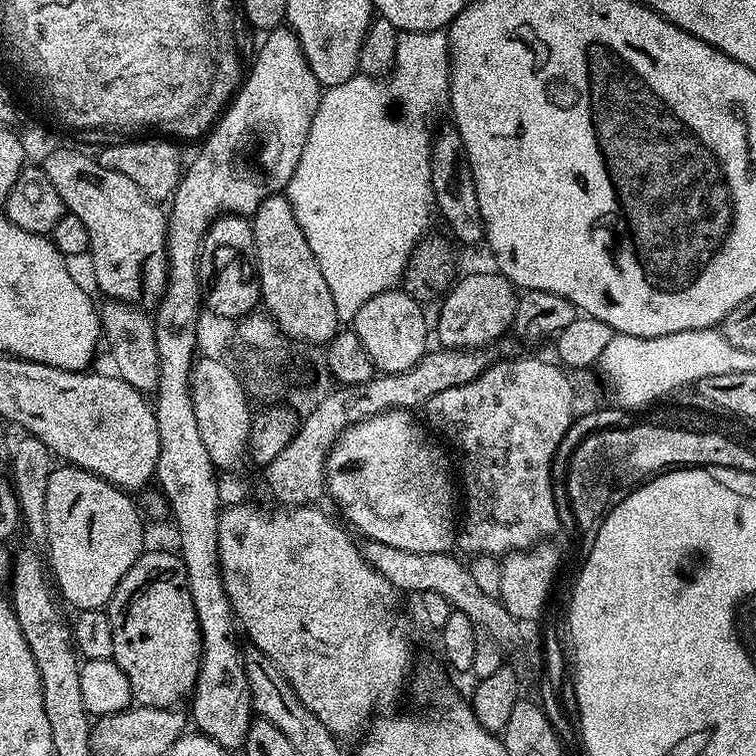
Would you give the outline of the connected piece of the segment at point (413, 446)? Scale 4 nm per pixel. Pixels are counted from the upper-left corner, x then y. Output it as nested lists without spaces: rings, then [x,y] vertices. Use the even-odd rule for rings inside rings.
[[[392,408],[388,412],[379,412],[373,416],[366,416],[356,424],[351,424],[336,437],[331,450],[329,450],[324,461],[324,479],[326,481],[326,492],[330,497],[340,503],[340,512],[361,532],[364,540],[377,540],[386,542],[386,546],[398,546],[398,550],[410,550],[418,554],[430,554],[431,552],[448,552],[458,540],[458,488],[452,485],[452,472],[448,469],[448,456],[435,444],[428,440],[426,433],[420,429],[420,424],[415,420],[411,411],[402,408]]]

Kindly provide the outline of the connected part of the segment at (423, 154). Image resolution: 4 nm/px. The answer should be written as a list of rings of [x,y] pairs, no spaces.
[[[443,31],[400,32],[396,66],[389,75],[373,78],[357,74],[342,82],[342,86],[323,89],[286,195],[302,234],[306,234],[306,242],[310,242],[310,250],[314,250],[314,258],[318,258],[318,270],[322,270],[326,286],[330,286],[341,321],[351,322],[374,294],[382,294],[401,283],[410,254],[429,231],[432,216],[434,220],[428,119],[436,108],[449,103],[448,80],[452,77],[449,51],[448,37]]]

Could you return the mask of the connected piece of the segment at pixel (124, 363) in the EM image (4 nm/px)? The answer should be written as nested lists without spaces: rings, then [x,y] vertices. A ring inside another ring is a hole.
[[[109,299],[104,303],[108,304],[101,303],[98,308],[100,327],[106,344],[108,340],[112,360],[116,363],[115,375],[142,394],[155,393],[160,386],[160,355],[153,317],[147,311],[119,300]]]

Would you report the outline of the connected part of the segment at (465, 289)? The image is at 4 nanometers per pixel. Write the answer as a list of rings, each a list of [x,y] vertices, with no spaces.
[[[499,271],[492,272],[472,272],[469,276],[461,275],[459,279],[453,283],[443,297],[442,303],[439,305],[440,313],[437,314],[436,320],[434,316],[434,336],[441,348],[475,348],[483,349],[484,344],[490,344],[498,339],[504,331],[511,329],[516,322],[516,301],[518,299],[517,289]]]

